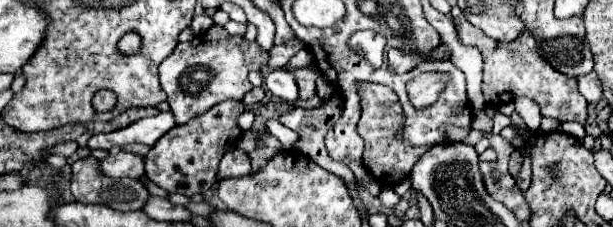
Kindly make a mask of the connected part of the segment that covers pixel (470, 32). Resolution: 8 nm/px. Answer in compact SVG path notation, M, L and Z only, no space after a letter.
M467 19L459 23L459 41L465 45L475 45L483 59L483 95L487 105L505 105L511 103L513 97L529 97L541 107L543 117L553 117L559 121L579 121L585 125L587 121L587 101L577 89L577 81L555 71L543 57L537 53L535 37L527 29L515 41L495 41L487 37L481 29L471 25Z

